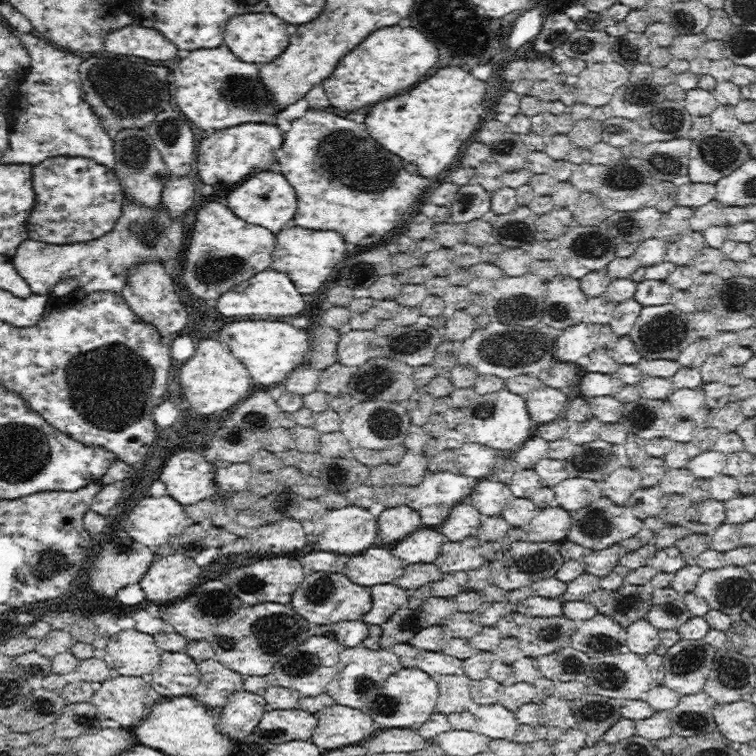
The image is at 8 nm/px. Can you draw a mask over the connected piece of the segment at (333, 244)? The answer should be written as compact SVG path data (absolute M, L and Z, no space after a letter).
M286 228L276 236L276 250L272 270L288 274L300 294L316 292L324 282L324 278L334 270L346 254L344 238L334 230L302 230L302 228Z

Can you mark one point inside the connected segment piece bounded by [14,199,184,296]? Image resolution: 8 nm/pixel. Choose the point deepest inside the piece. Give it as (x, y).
(141, 234)

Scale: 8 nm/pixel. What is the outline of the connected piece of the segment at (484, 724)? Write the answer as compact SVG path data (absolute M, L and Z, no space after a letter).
M501 701L494 704L482 704L474 707L476 730L490 738L514 738L516 717Z

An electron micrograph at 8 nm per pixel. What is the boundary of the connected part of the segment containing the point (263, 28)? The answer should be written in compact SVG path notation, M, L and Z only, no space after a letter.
M240 14L230 18L224 42L244 62L272 62L288 46L288 24L275 14Z

